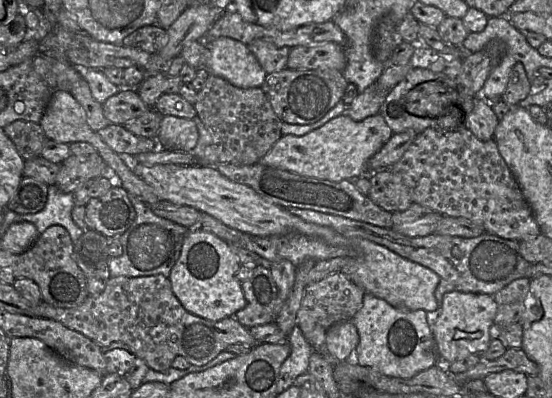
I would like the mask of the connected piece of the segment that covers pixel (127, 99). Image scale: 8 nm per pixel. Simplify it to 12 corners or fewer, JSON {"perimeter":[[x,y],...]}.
{"perimeter":[[136,91],[109,97],[105,117],[123,125],[153,108]]}

